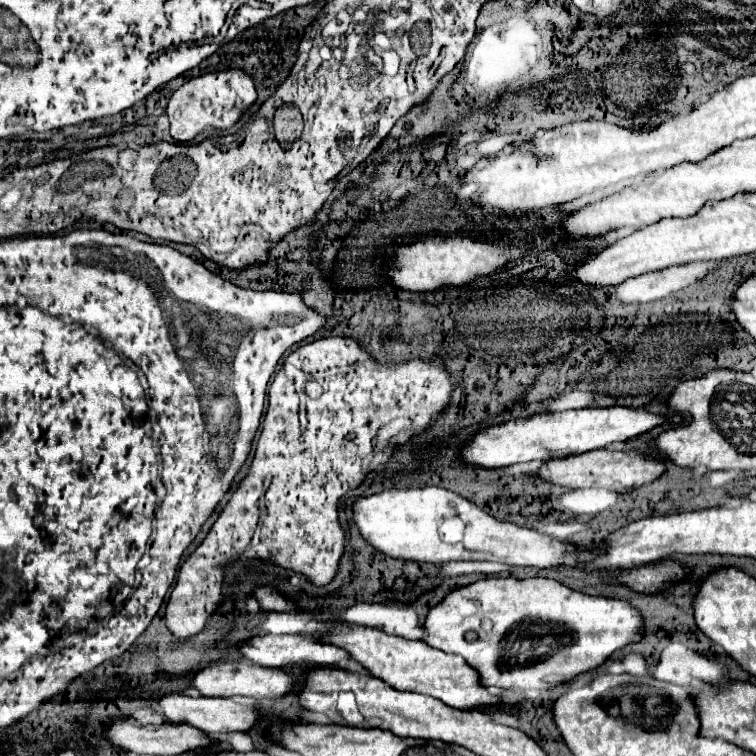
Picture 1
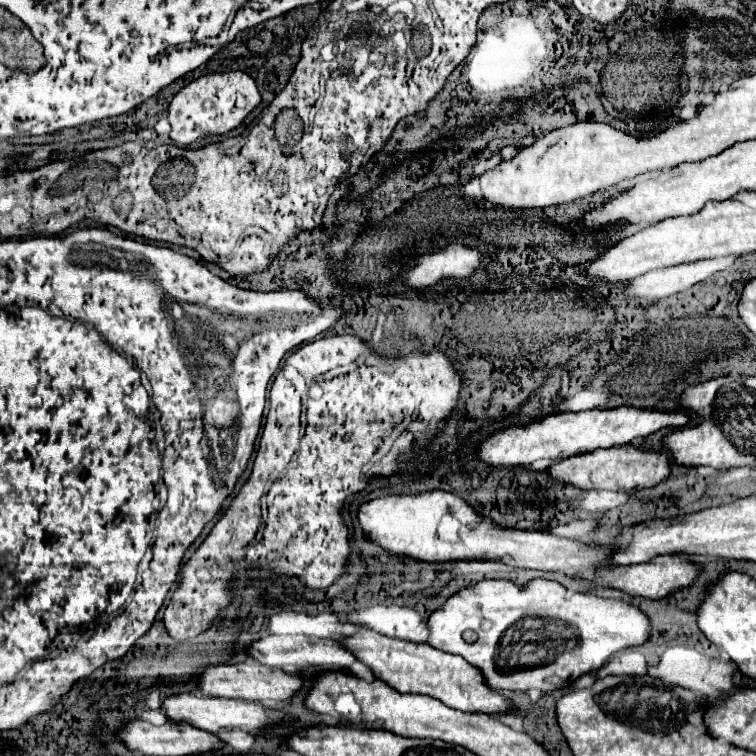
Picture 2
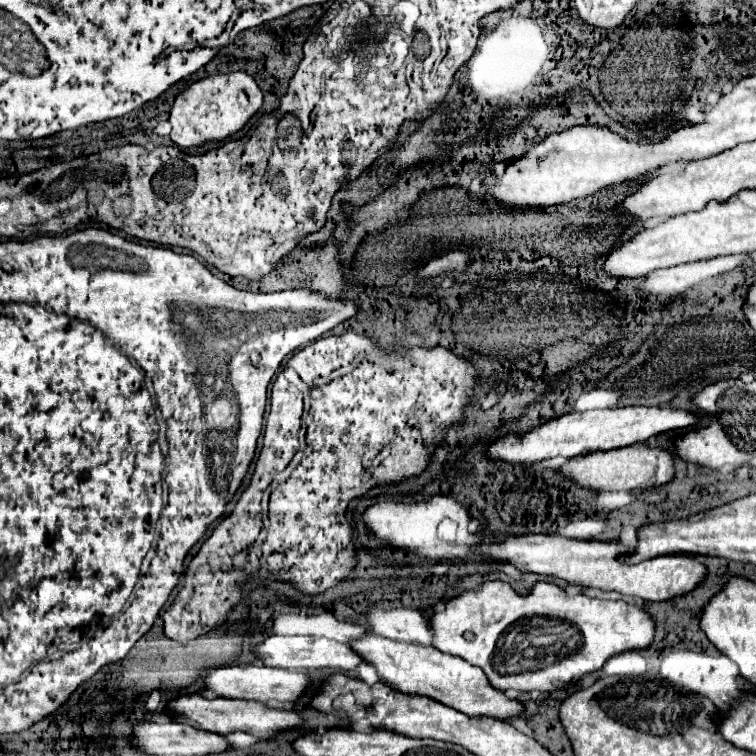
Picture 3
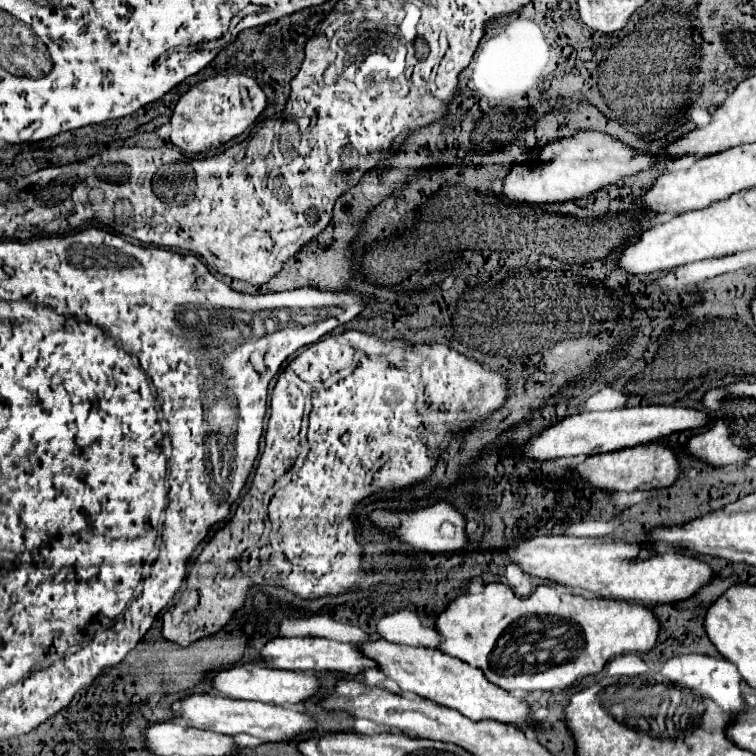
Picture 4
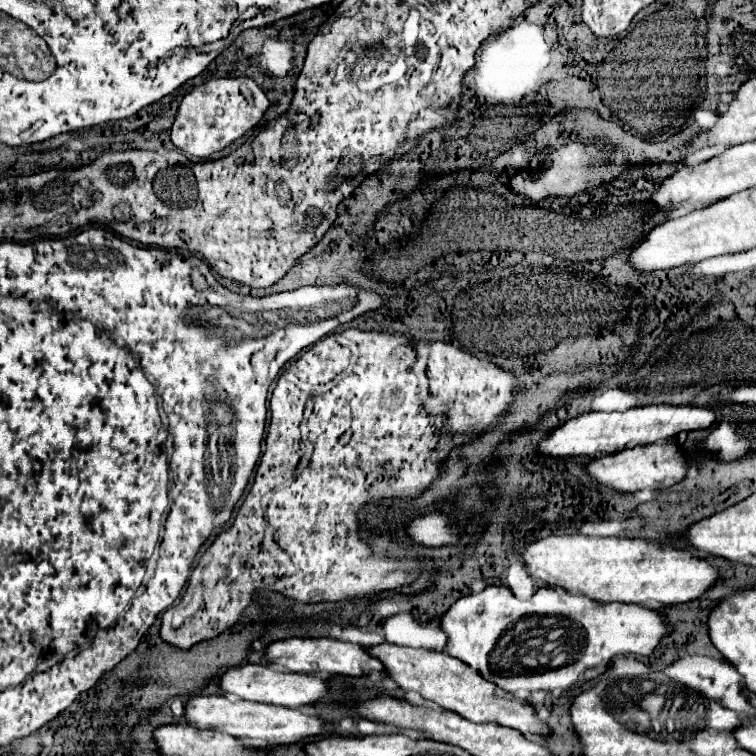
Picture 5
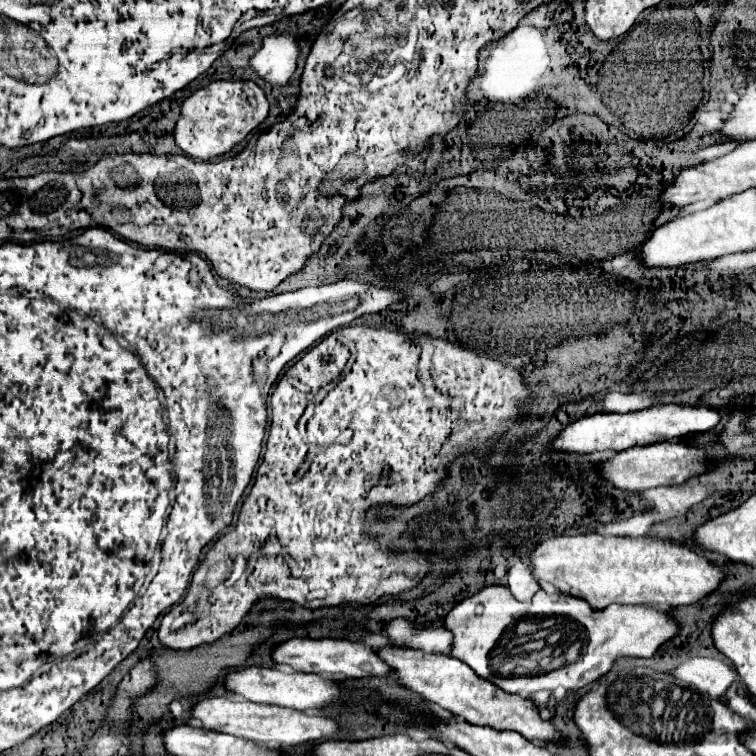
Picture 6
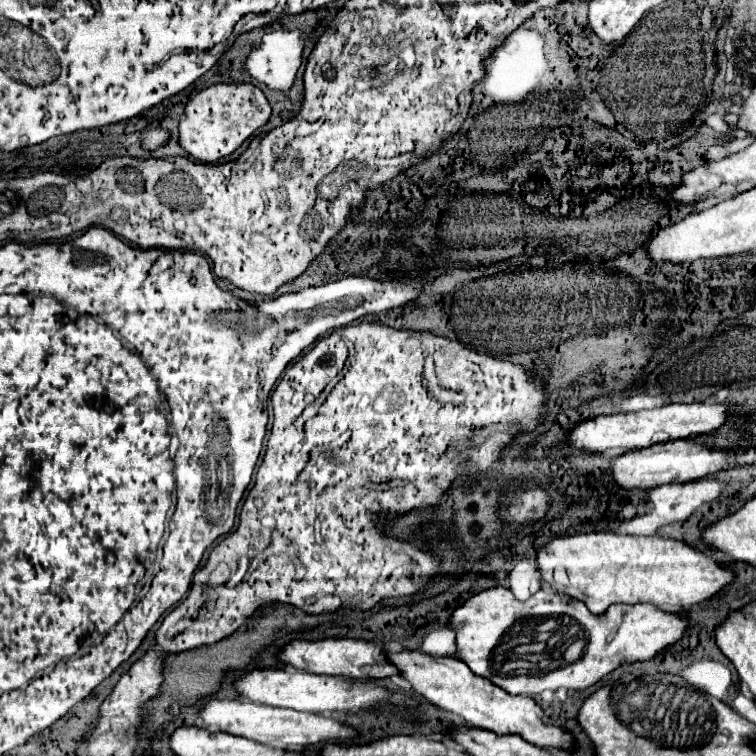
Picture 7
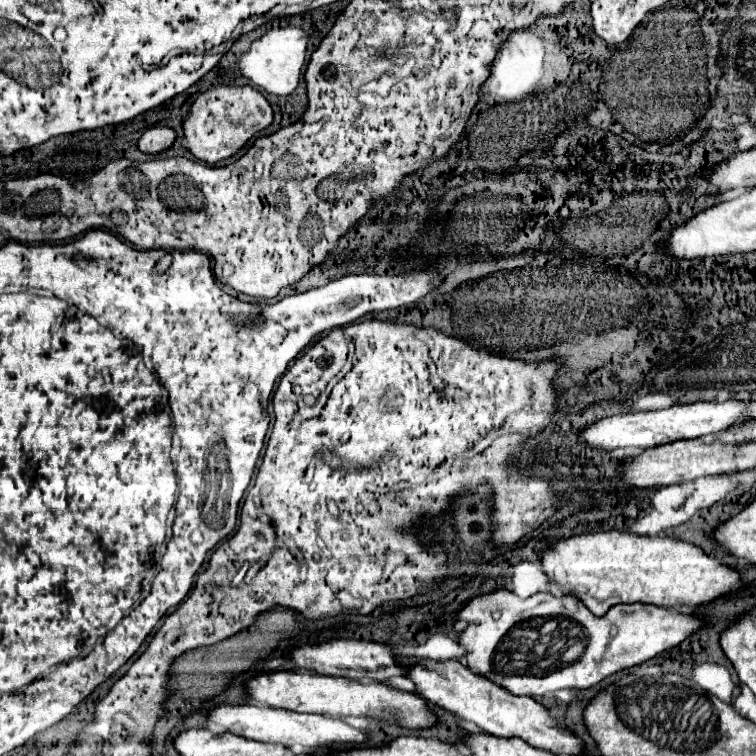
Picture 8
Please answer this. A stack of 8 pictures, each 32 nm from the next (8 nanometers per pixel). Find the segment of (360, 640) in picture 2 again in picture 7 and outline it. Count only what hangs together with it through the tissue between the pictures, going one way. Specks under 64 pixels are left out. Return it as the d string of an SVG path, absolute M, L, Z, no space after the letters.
M400 652L388 654L390 662L400 670L400 674L412 684L414 692L424 696L428 702L436 704L442 710L448 710L476 728L490 730L496 734L518 734L526 742L540 748L572 748L572 736L564 728L556 726L550 718L544 716L544 710L528 696L514 696L498 688L486 678L476 676L462 660L458 658L432 658L420 652Z

